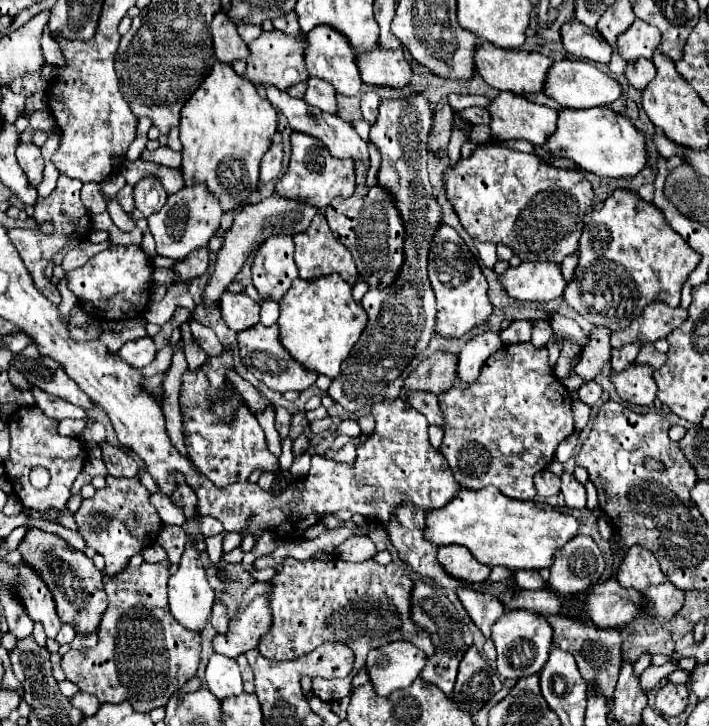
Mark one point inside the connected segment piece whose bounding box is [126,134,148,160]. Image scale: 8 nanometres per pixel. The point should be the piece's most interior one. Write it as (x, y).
(135, 150)

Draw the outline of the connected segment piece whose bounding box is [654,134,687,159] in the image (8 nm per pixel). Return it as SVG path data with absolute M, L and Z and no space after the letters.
M659 134L654 135L654 142L661 156L666 159L672 156L681 156L687 149L686 147L676 144L668 140L665 136Z

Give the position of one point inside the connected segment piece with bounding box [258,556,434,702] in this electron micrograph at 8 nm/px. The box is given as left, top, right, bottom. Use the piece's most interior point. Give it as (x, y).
(366, 605)

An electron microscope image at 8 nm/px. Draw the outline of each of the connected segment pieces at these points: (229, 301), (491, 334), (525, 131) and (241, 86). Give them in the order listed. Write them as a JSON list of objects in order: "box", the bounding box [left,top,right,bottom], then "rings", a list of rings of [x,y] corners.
[{"box":[220,292,260,332],"rings":[[[224,292],[220,298],[220,312],[228,328],[234,332],[248,330],[260,322],[260,304],[254,302],[246,292]]]},{"box":[458,330,502,382],"rings":[[[486,330],[466,342],[458,354],[458,382],[474,382],[480,374],[480,366],[488,360],[490,354],[500,350],[502,340],[494,330]]]},{"box":[488,92,557,146],"rings":[[[500,92],[488,110],[492,114],[492,136],[498,140],[520,138],[534,146],[542,146],[548,134],[556,130],[557,111],[512,92]]]},{"box":[180,62,276,212],"rings":[[[216,62],[206,80],[198,86],[198,90],[190,96],[180,112],[180,140],[182,140],[182,172],[186,186],[206,182],[208,188],[220,198],[220,206],[224,212],[240,210],[248,204],[250,192],[258,186],[258,168],[260,160],[270,148],[270,136],[276,132],[276,110],[274,106],[262,98],[246,78],[238,76],[234,68],[226,62]]]}]

